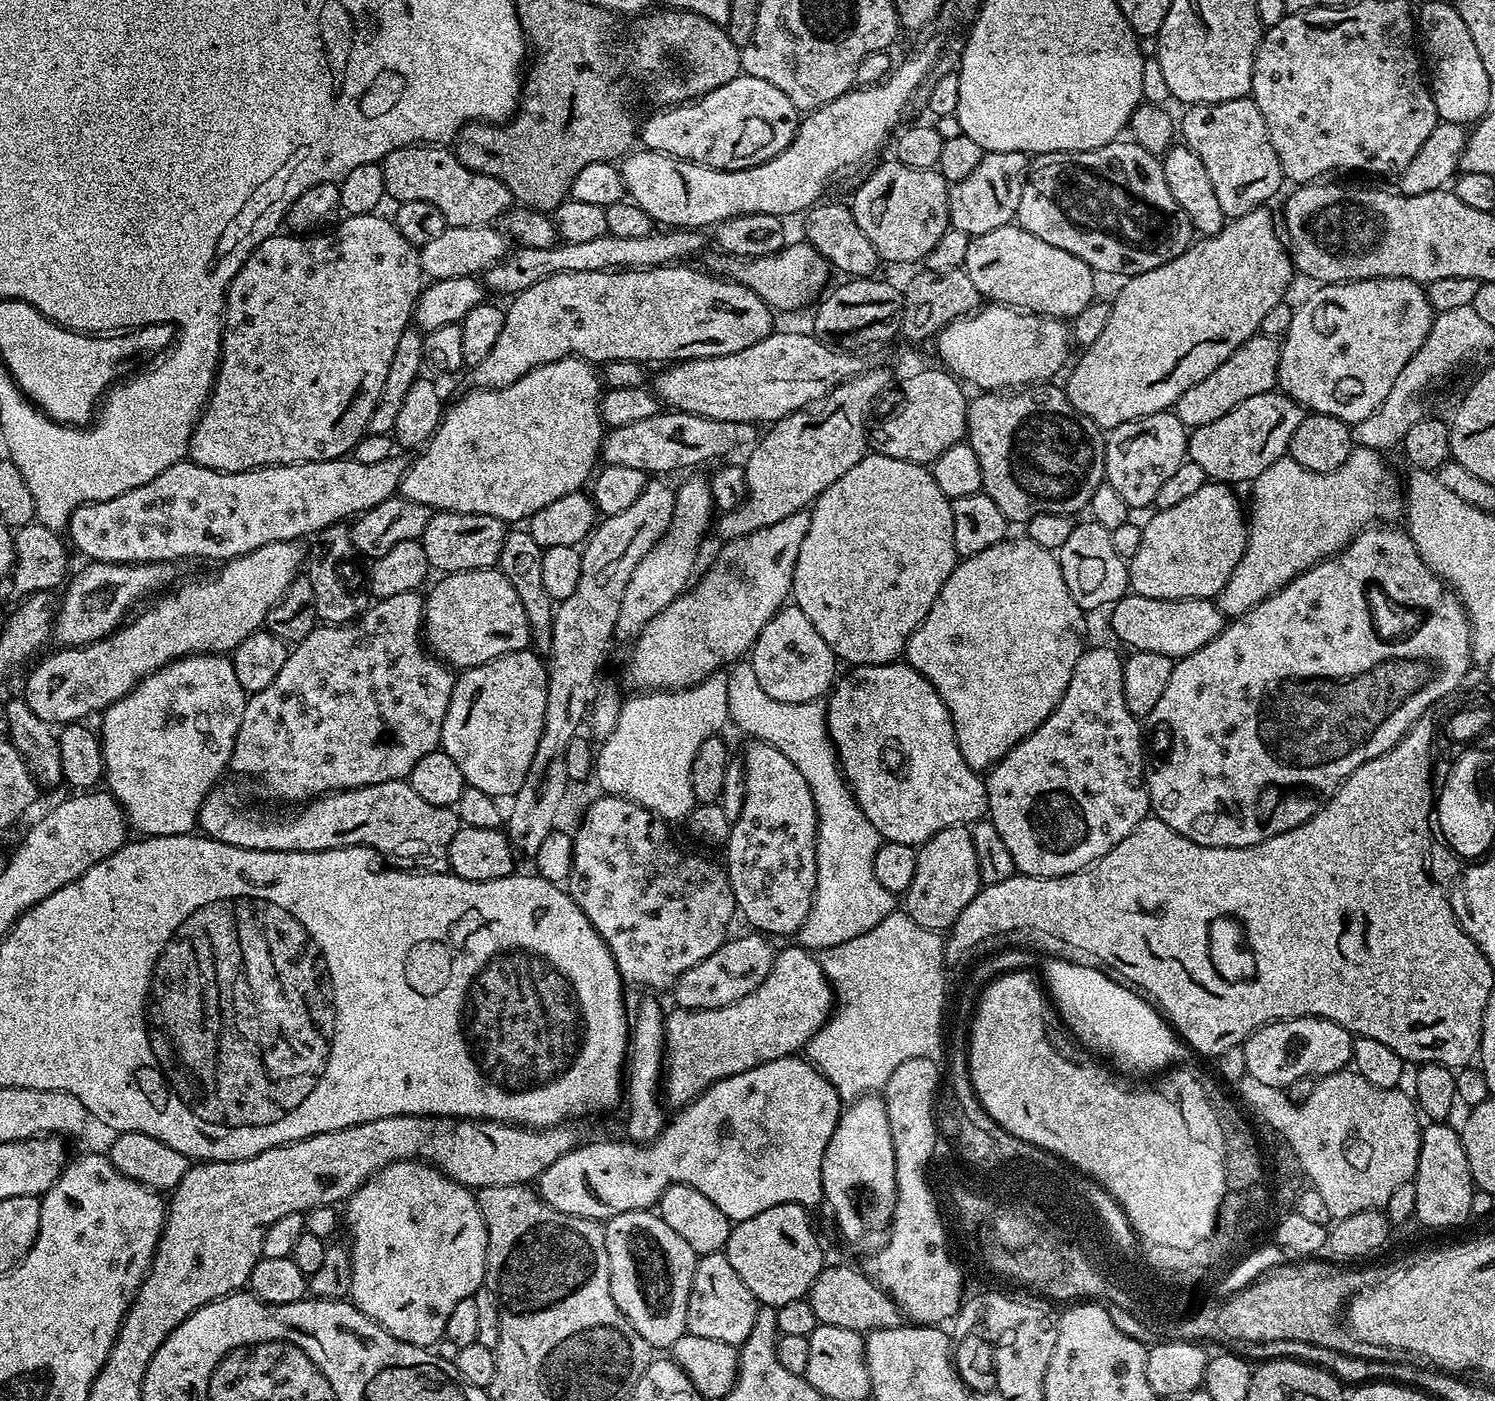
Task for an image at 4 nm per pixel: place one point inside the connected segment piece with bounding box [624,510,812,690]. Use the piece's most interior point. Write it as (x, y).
(710, 627)

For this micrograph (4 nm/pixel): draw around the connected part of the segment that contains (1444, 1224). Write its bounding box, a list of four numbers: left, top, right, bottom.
[1414,1122,1478,1228]

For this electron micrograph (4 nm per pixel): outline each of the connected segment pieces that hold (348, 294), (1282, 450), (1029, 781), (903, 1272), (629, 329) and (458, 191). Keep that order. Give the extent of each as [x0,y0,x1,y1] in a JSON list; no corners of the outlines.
[[187,215,422,472],[1187,390,1305,486],[987,647,1149,878],[866,1058,964,1326],[471,266,774,388],[382,144,514,228]]

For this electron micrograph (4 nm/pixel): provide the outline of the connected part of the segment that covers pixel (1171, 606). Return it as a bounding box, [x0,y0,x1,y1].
[1111,594,1226,662]

